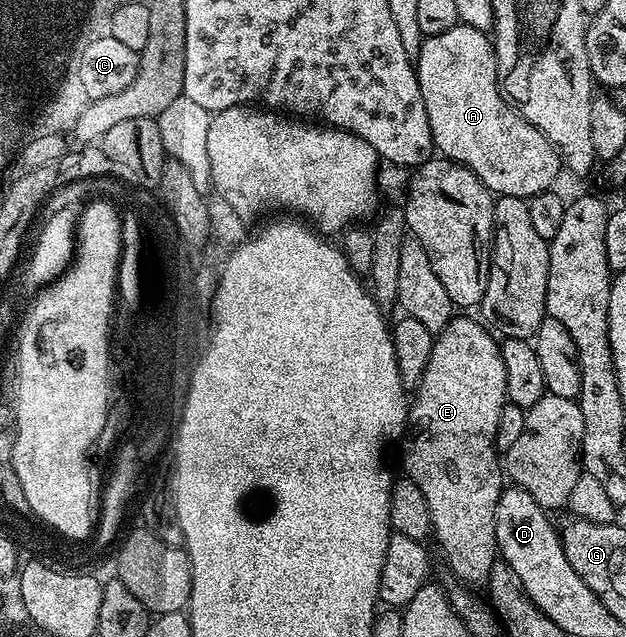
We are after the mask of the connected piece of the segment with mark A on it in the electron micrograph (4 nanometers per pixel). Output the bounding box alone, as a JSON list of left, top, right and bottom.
[414,25,562,200]

